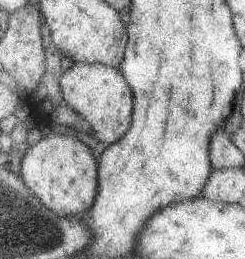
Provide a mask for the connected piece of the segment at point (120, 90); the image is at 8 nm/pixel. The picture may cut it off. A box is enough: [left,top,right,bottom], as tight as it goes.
[61,63,133,147]

